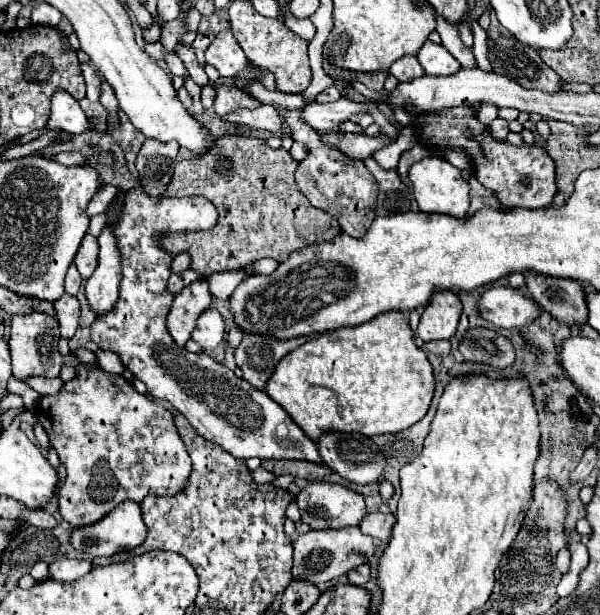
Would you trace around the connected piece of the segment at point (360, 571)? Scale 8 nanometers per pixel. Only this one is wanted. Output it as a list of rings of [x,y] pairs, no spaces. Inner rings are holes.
[[[365,564],[365,566],[359,566],[359,568],[351,570],[351,572],[347,574],[347,578],[349,578],[349,582],[355,584],[355,586],[365,586],[367,580],[369,580],[369,572],[371,572],[371,568],[369,568],[369,564]]]

